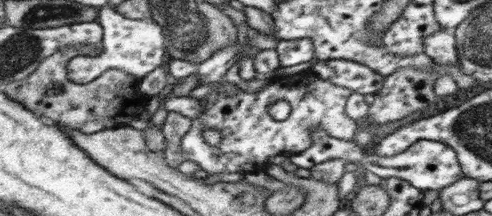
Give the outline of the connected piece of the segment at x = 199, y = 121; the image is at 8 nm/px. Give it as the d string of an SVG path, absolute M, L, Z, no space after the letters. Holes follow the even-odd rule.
M312 71L276 77L255 93L247 93L238 88L236 94L226 96L212 90L200 99L204 111L199 118L192 120L191 128L181 138L182 156L199 166L200 175L209 176L220 172L246 174L263 170L271 156L308 153L312 146L312 126L322 126L332 138L353 140L360 124L346 113L346 102L351 93L352 90L321 79ZM278 100L286 100L291 105L291 115L285 121L273 120L269 114L268 106ZM206 126L220 130L223 137L221 144L211 146L203 140L201 132Z

